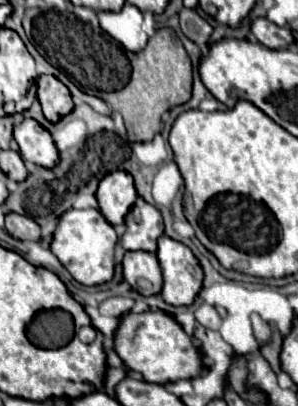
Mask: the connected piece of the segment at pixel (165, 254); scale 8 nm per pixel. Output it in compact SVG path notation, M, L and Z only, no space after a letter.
M161 235L157 245L157 259L163 273L159 295L169 305L191 305L203 283L203 271L197 259L187 245L167 235Z

